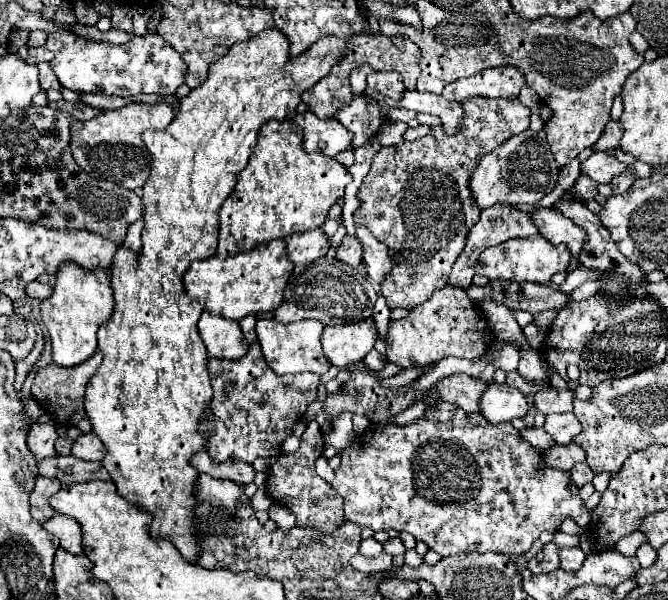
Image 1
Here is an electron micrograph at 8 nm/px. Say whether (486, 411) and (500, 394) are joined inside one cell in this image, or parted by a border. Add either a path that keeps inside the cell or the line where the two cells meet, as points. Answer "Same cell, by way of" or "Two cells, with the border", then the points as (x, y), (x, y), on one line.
Same cell, by way of (496, 404)

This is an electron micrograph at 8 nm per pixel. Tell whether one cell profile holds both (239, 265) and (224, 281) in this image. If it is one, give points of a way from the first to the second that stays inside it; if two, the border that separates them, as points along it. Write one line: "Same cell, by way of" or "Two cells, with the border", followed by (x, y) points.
Same cell, by way of (230, 272)

